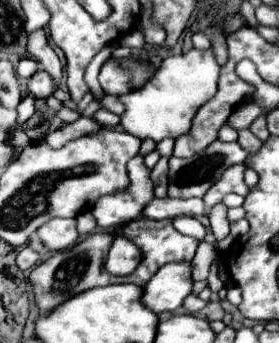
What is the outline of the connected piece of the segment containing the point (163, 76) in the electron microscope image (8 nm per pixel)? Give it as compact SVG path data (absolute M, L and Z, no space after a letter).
M193 48L187 54L167 56L161 62L161 66L157 68L157 72L145 82L145 86L141 90L133 90L133 92L119 96L121 104L125 106L125 112L121 114L121 126L125 128L125 132L129 132L131 136L135 136L139 140L151 138L155 142L161 142L165 138L179 138L191 130L193 118L199 112L199 108L217 94L217 78L219 78L219 64L215 62L215 56L211 50L201 52L201 50Z

